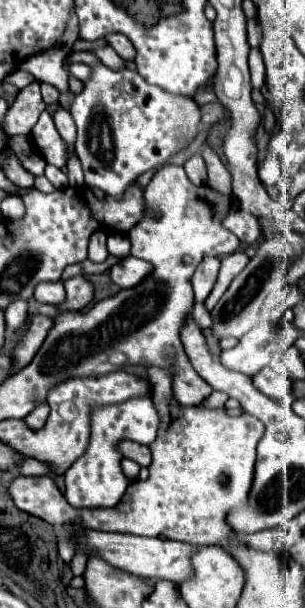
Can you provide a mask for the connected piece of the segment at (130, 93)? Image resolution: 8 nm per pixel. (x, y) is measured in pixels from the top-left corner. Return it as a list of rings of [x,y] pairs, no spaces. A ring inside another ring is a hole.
[[[106,65],[92,67],[92,77],[84,83],[84,91],[74,95],[70,113],[78,127],[76,153],[84,169],[84,185],[96,187],[110,197],[122,197],[136,179],[146,173],[162,167],[170,157],[186,149],[194,137],[200,133],[200,107],[192,97],[170,95],[156,85],[146,83],[136,71],[112,71]]]

